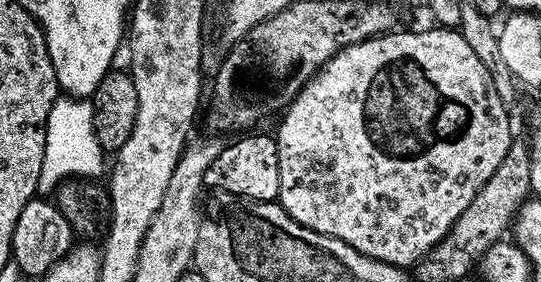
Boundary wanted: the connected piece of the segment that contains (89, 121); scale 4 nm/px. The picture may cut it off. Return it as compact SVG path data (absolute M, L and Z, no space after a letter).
M61 96L56 99L54 108L50 108L50 116L48 117L48 127L46 128L46 156L42 156L42 171L39 176L39 188L38 192L42 194L53 193L57 186L59 186L67 178L87 178L89 180L99 179L99 174L106 170L106 162L104 166L104 158L106 158L105 151L100 149L98 140L96 139L96 133L94 132L94 112L92 111L91 101L83 98L73 98L71 96Z

